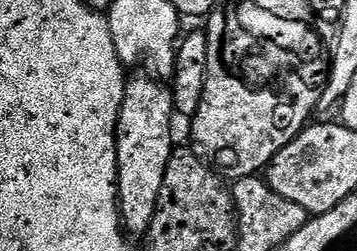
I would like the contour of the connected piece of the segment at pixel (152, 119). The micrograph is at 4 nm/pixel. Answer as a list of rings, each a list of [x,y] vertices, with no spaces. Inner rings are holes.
[[[148,75],[127,82],[116,124],[116,196],[120,198],[120,220],[127,232],[147,234],[154,219],[166,163],[174,148],[172,142],[172,91],[167,84]]]

